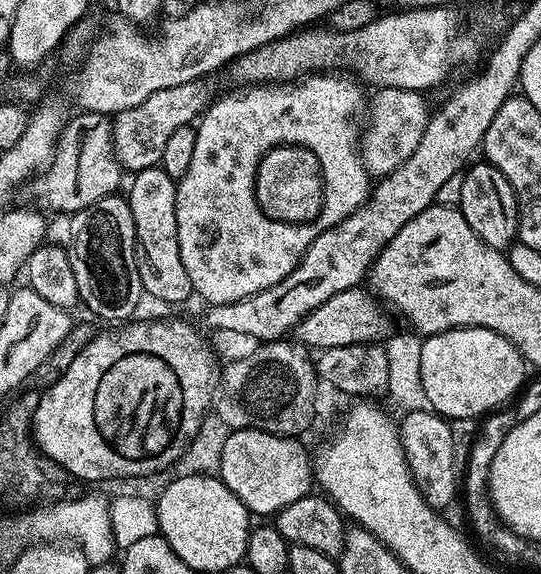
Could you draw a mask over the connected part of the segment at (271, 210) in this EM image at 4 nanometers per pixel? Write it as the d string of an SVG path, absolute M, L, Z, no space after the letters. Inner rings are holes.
M272 147L257 167L255 193L261 212L276 223L312 223L321 211L325 196L319 157L306 147Z

